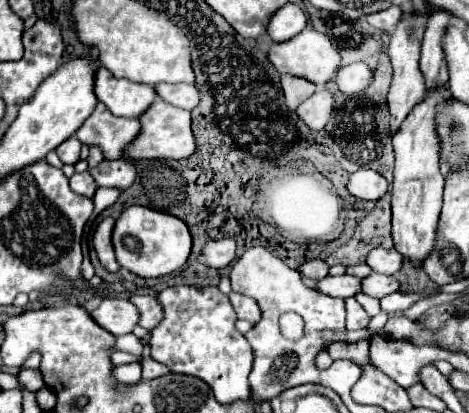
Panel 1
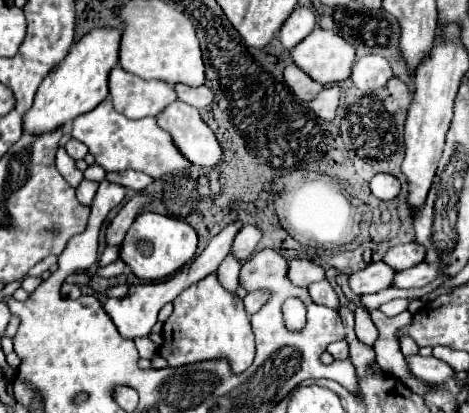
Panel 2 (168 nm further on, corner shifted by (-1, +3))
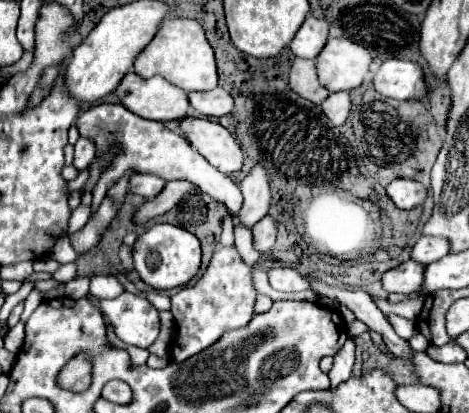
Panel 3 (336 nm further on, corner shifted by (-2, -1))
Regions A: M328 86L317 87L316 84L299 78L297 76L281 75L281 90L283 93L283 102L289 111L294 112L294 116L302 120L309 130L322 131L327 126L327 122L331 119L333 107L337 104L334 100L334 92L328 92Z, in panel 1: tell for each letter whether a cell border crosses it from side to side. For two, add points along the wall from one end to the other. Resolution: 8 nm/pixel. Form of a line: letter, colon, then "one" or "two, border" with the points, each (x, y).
A: two, border (317, 87), (305, 100), (293, 111)

